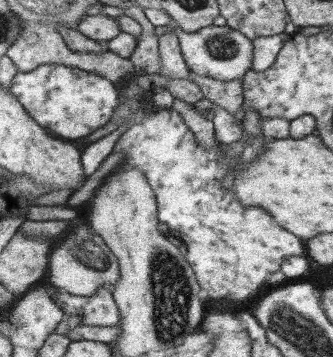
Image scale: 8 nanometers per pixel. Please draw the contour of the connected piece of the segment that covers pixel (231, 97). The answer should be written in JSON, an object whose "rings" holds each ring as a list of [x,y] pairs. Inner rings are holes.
{"rings":[[[188,73],[185,76],[190,82],[198,85],[202,99],[206,99],[213,106],[225,109],[231,116],[241,107],[242,87],[241,79],[214,80],[198,74]]]}

